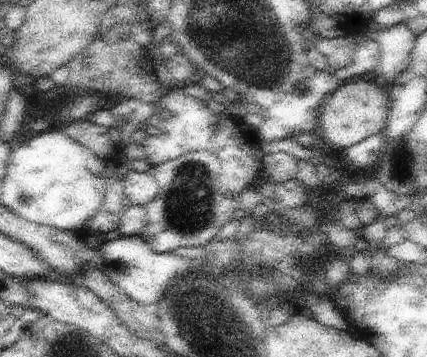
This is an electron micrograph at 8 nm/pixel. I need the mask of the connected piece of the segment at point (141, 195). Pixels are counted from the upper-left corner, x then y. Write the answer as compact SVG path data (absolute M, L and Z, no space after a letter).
M131 169L125 170L123 185L131 204L143 207L154 200L159 191L159 184L150 173L141 173Z

